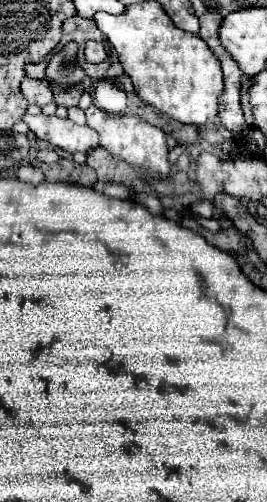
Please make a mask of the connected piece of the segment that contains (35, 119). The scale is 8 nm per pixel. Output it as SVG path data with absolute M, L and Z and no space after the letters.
M26 114L22 118L30 130L62 148L62 150L68 150L68 152L90 152L94 148L98 148L98 134L96 130L92 130L90 126L80 126L80 124L74 124L70 118L58 118L58 116L46 116L46 114L38 114L38 116L30 116Z

